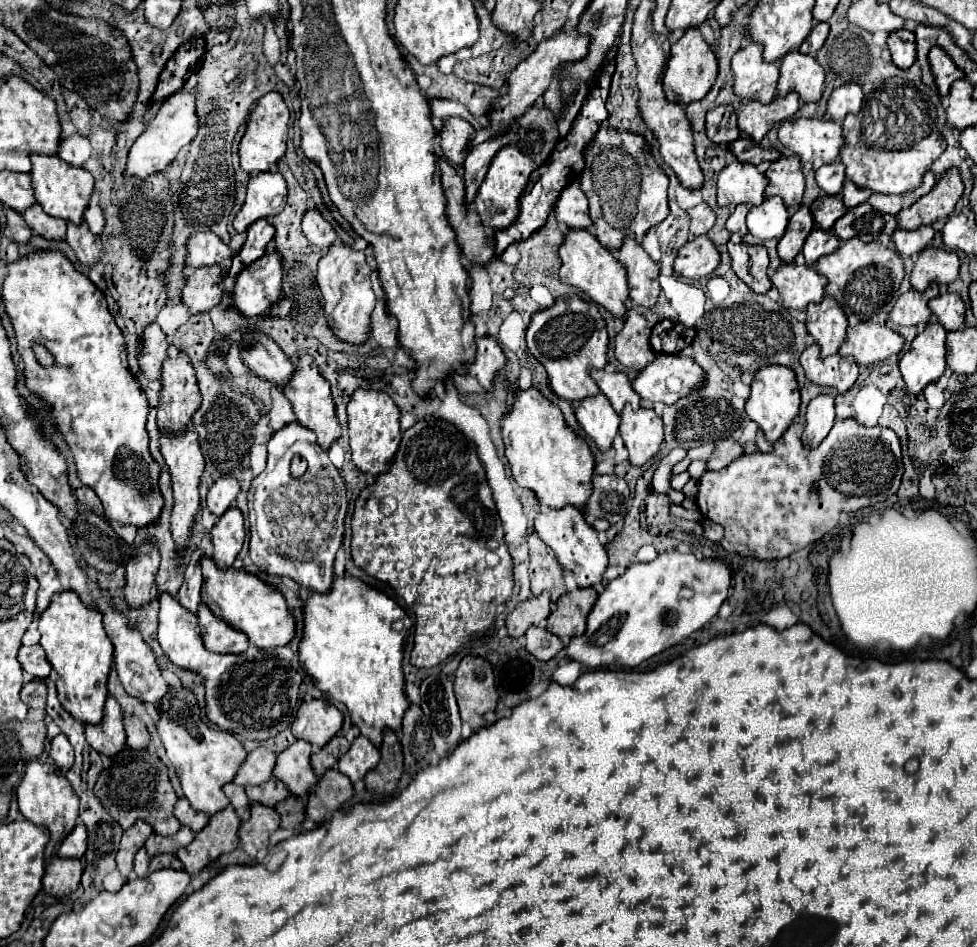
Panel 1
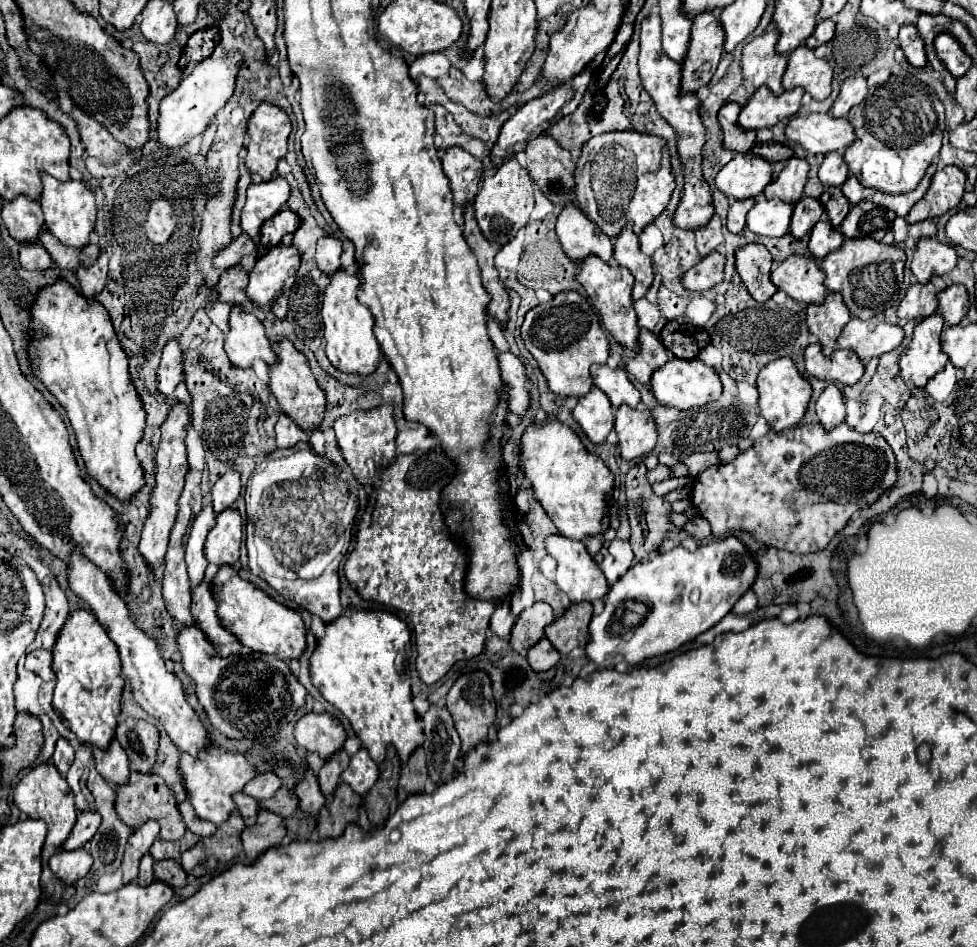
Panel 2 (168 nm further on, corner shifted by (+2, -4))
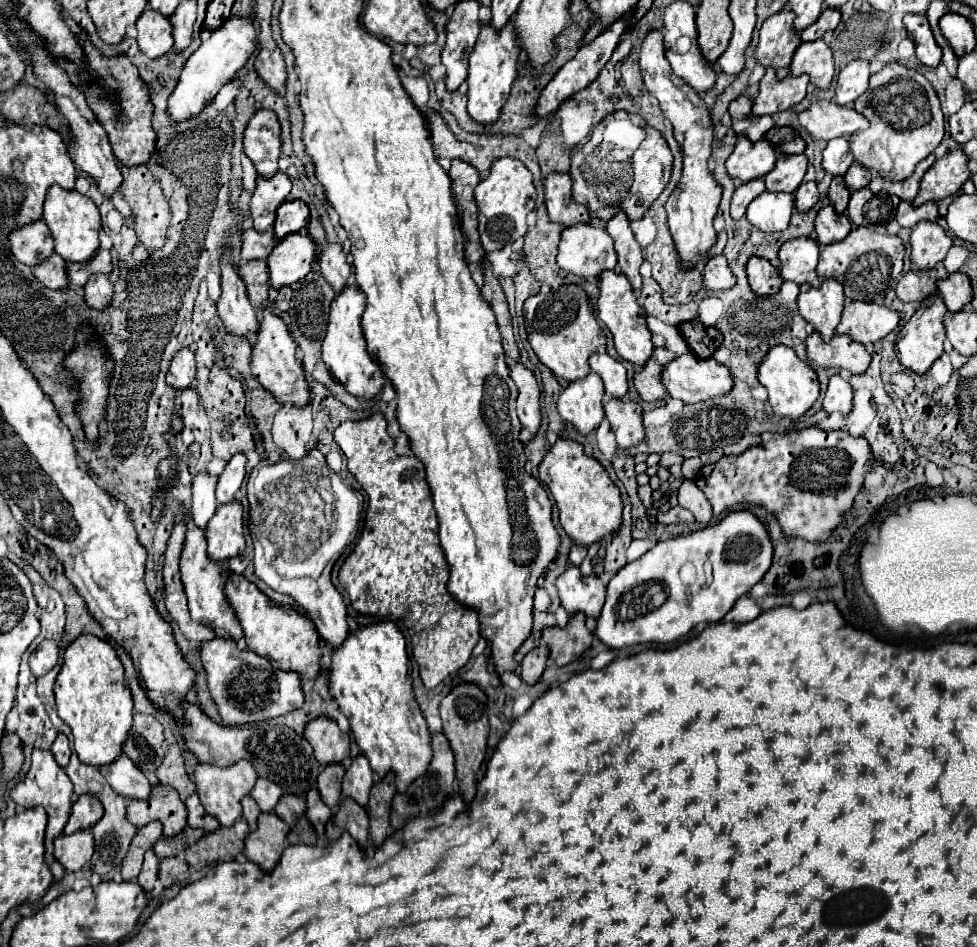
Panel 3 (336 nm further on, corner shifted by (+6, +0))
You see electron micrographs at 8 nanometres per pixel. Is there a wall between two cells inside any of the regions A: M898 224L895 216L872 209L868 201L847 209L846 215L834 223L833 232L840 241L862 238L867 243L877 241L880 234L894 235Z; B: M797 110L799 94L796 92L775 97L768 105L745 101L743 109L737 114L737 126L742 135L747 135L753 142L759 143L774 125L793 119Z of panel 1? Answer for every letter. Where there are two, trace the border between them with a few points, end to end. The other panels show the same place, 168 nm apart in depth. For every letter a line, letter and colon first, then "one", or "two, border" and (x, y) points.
A: one
B: one

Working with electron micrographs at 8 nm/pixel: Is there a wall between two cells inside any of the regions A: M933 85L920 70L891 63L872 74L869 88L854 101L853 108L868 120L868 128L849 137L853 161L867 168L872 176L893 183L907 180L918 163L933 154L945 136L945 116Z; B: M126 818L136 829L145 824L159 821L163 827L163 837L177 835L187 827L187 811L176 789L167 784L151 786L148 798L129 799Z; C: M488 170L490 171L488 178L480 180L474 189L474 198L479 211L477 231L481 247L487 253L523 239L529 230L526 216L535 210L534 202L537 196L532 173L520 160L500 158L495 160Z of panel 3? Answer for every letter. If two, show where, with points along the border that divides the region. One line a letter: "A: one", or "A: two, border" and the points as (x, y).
A: one
B: one
C: one

